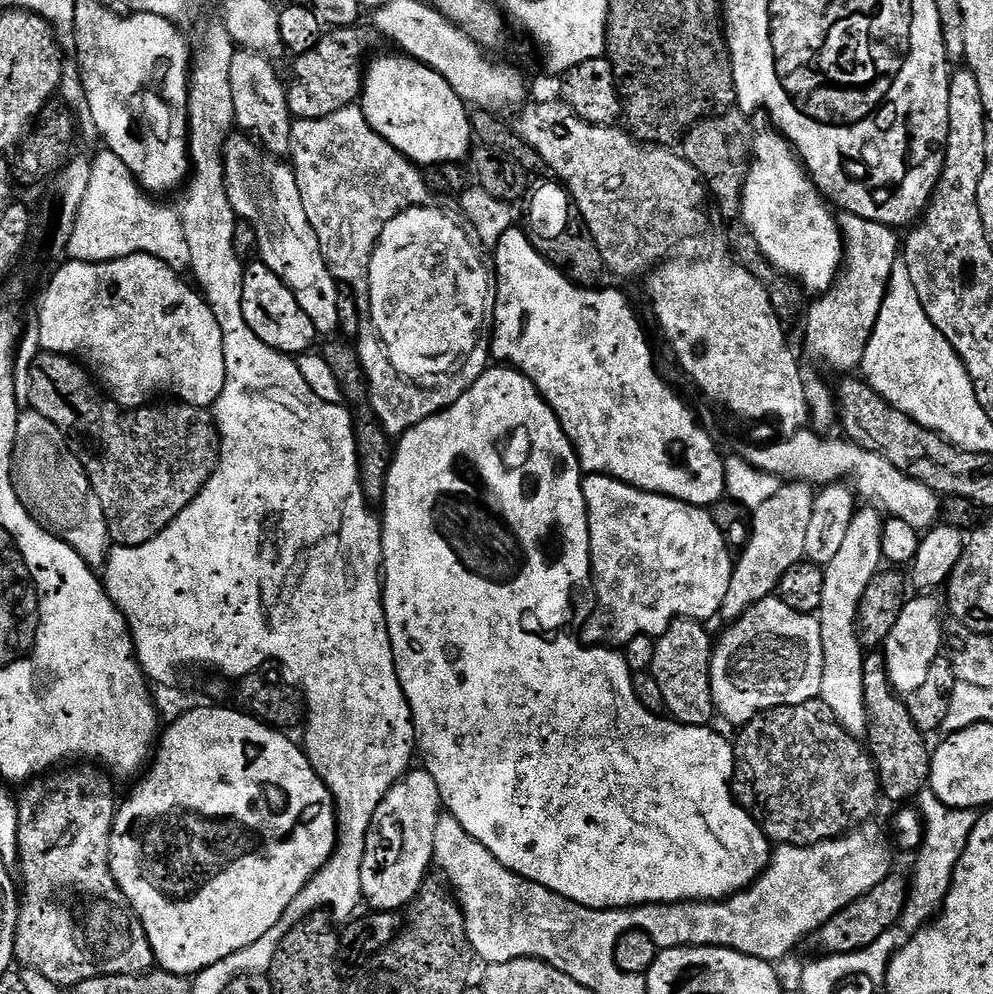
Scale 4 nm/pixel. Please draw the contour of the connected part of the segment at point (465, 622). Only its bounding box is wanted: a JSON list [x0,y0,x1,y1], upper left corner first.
[380,366,774,910]

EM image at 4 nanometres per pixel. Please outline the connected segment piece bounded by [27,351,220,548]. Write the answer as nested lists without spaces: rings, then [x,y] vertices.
[[[41,351],[27,365],[27,368],[27,407],[33,412],[42,414],[42,418],[48,418],[70,441],[71,447],[86,470],[88,481],[98,498],[98,502],[102,502],[102,510],[108,523],[108,535],[113,545],[123,546],[125,548],[137,548],[146,542],[150,542],[150,538],[154,538],[162,530],[166,530],[166,526],[170,526],[170,522],[174,522],[174,518],[178,518],[178,514],[182,514],[182,510],[186,510],[188,503],[202,491],[204,484],[212,476],[212,471],[216,469],[216,464],[220,461],[220,432],[216,429],[216,421],[209,409],[199,408],[193,404],[185,404],[183,402],[160,402],[155,406],[125,410],[115,400],[105,395],[98,387],[97,381],[77,361],[73,360],[71,356],[59,356],[53,352]]]

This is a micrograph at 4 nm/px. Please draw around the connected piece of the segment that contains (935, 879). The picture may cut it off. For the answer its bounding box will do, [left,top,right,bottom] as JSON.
[906,811,977,908]

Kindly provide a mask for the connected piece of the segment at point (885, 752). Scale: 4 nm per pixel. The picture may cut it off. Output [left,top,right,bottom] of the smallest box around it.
[862,650,932,802]

